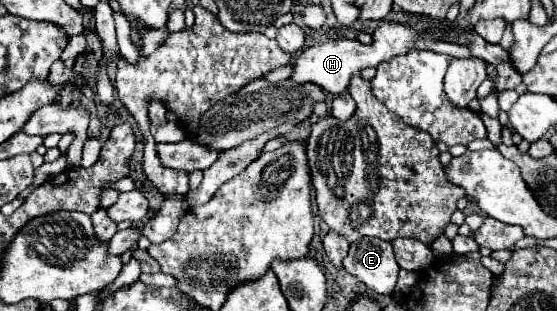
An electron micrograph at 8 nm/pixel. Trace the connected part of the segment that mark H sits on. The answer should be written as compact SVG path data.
M383 22L375 30L373 44L369 44L369 46L361 44L359 40L349 40L349 38L335 38L335 40L329 40L329 42L323 42L323 44L309 46L301 52L301 56L297 56L293 60L293 72L291 72L289 80L293 80L295 84L311 82L311 84L317 84L323 92L337 96L341 92L347 92L353 72L377 66L377 64L381 64L381 62L385 62L385 60L389 60L397 54L407 54L413 46L415 36L417 36L417 32L413 32L407 26Z

